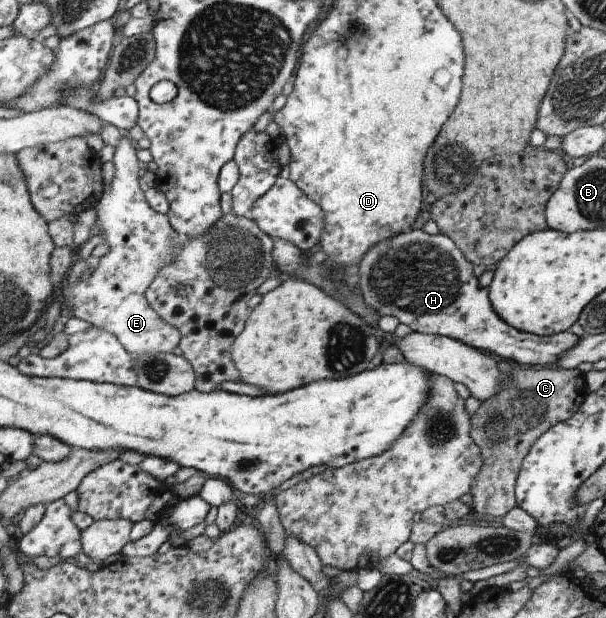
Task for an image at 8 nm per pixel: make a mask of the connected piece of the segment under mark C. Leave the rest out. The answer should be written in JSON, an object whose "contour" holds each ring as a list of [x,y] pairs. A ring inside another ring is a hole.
{"contour":[[[524,368],[515,370],[510,375],[510,382],[500,390],[497,396],[481,402],[480,408],[472,415],[476,417],[477,442],[480,450],[484,450],[484,470],[480,470],[480,482],[476,482],[476,490],[472,490],[472,502],[468,504],[470,512],[504,518],[516,504],[515,486],[522,466],[522,461],[530,452],[535,440],[549,428],[559,422],[568,420],[580,408],[588,395],[585,374],[580,370],[565,368]]]}

